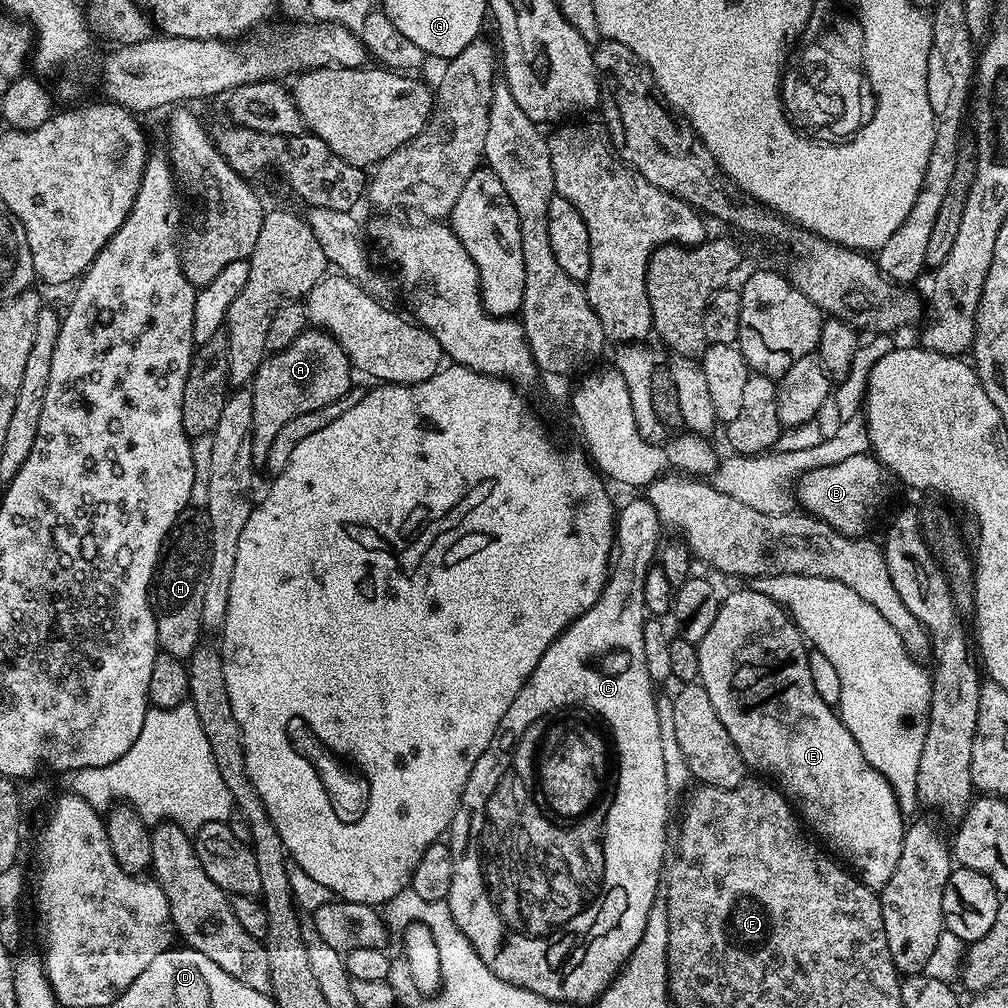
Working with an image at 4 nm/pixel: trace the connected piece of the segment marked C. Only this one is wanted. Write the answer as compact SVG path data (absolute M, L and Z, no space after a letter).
M647 498L628 500L621 508L619 505L618 515L616 516L614 563L611 565L608 573L608 581L604 583L604 588L600 591L598 602L594 602L594 606L590 606L590 610L586 610L586 614L579 616L579 618L548 647L546 654L542 654L542 658L538 662L534 674L530 674L530 678L524 683L522 690L518 690L514 702L510 702L510 710L506 710L502 722L498 722L498 730L494 734L490 746L486 746L486 750L482 754L482 758L478 758L474 770L470 770L470 778L466 782L464 793L460 799L460 805L452 819L450 829L450 837L452 836L452 840L450 839L450 847L452 849L452 857L454 858L454 882L450 882L450 894L448 895L446 903L450 914L454 918L454 922L458 926L458 930L466 936L470 942L470 946L474 946L478 958L482 958L482 962L486 962L486 966L488 966L498 978L502 978L514 986L520 986L526 990L530 990L534 994L540 994L542 998L557 1000L562 1006L568 1006L568 1004L591 1005L592 1001L598 1000L600 995L606 991L613 978L616 977L621 968L623 968L624 963L634 954L638 942L642 942L642 934L646 930L646 918L650 914L650 906L654 902L656 895L658 895L659 888L656 887L658 887L659 884L661 887L662 884L662 869L666 864L666 856L664 860L664 843L668 840L668 799L670 799L670 793L666 784L663 760L660 757L658 714L656 713L657 697L654 693L652 694L654 685L650 674L646 670L646 650L642 642L642 630L644 629L644 621L646 619L644 583L646 582L646 574L648 573L649 567L653 563L654 557L657 555L658 545L661 543L660 532L662 533L662 525L657 516L657 511L654 510L651 502L649 502Z

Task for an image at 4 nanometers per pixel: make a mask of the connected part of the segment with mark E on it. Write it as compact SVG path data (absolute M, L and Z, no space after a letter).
M744 586L744 588L738 589L737 592L732 592L729 596L725 595L721 599L718 615L714 617L714 623L710 626L710 630L706 630L706 638L703 643L707 647L712 647L712 664L716 667L714 699L716 707L720 710L722 726L726 726L726 734L730 734L734 746L738 746L738 754L742 754L745 765L751 771L752 768L756 771L753 773L774 782L775 787L779 788L794 805L795 811L802 817L803 823L813 833L816 831L821 836L819 839L829 849L832 847L833 850L831 849L831 851L849 869L855 870L858 873L858 878L864 885L873 890L883 888L886 882L890 882L890 874L894 874L894 866L898 866L898 854L902 854L902 842L904 841L904 830L906 827L905 813L900 811L900 807L896 801L896 795L887 778L878 770L874 770L874 766L870 766L870 762L864 760L862 750L858 750L858 742L854 742L850 730L846 730L846 726L840 721L839 711L833 705L824 702L818 696L818 691L814 690L814 683L813 679L810 678L809 663L807 662L810 648L804 637L801 636L799 628L792 621L791 615L785 609L781 608L779 604L775 604L766 594L756 592L751 586Z

